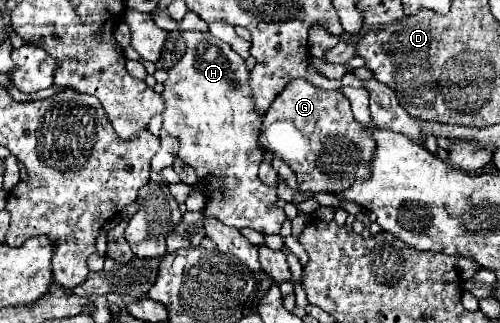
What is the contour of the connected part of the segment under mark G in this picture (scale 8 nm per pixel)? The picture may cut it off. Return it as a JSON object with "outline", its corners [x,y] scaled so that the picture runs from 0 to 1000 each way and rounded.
{"outline":[[[592,245],[584,251],[568,288],[560,288],[536,350],[528,350],[528,375],[520,387],[520,455],[532,467],[544,467],[552,486],[560,486],[592,542],[596,573],[604,591],[652,591],[652,598],[676,598],[696,585],[712,554],[736,548],[736,498],[748,474],[748,437],[728,406],[732,393],[720,387],[700,337],[700,313],[680,282],[644,282],[616,251]]]}

